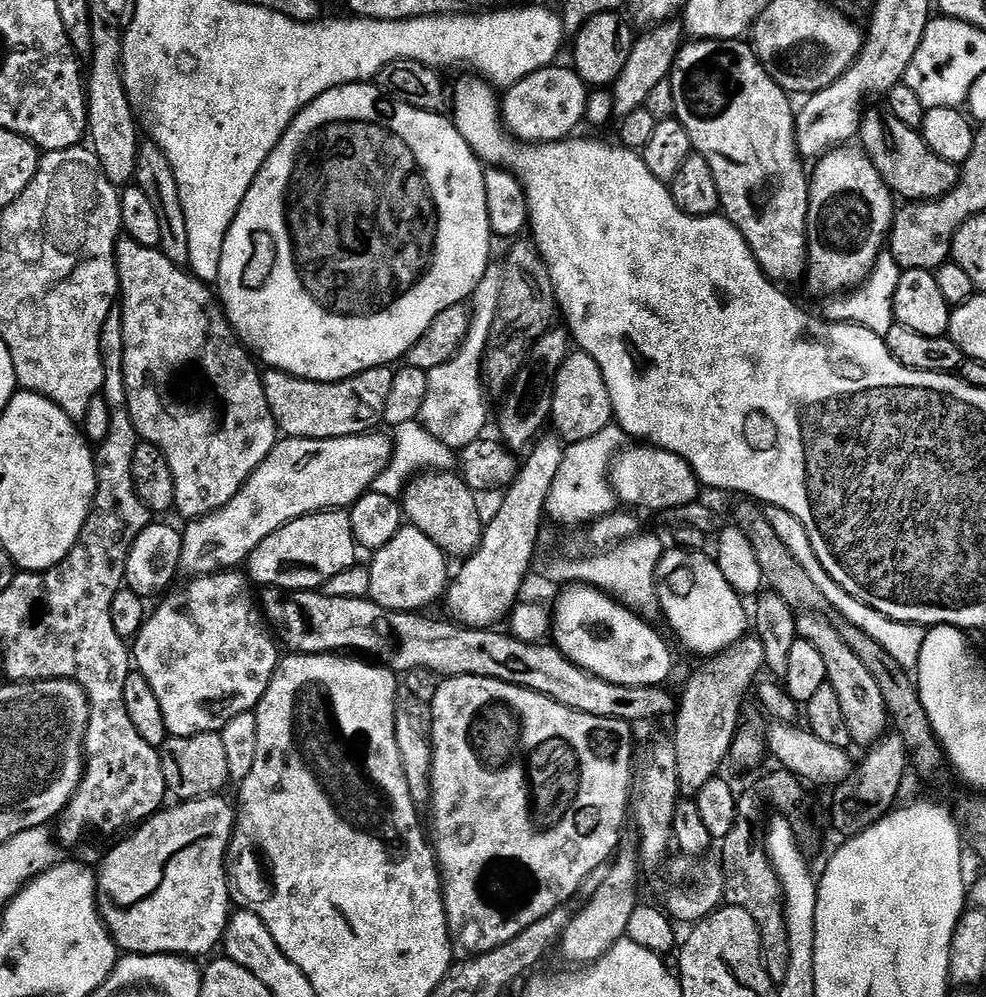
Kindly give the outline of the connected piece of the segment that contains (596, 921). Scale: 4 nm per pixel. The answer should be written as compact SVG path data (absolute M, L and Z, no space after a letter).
M625 845L623 852L624 860L618 861L619 859L617 859L603 873L603 876L605 875L604 885L601 886L600 893L580 913L577 914L576 912L571 917L571 921L562 935L564 956L572 964L591 966L596 961L601 960L619 940L625 939L628 923L638 905L638 900L635 900L634 896L636 894L638 876L641 876L642 869L639 849L635 845L628 847Z

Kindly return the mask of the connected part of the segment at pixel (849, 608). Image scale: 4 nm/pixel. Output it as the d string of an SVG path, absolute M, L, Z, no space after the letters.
M765 505L763 509L767 520L774 528L774 532L785 543L786 548L790 550L794 558L797 558L798 562L801 563L806 574L813 579L814 586L817 586L819 592L823 594L825 603L830 608L831 606L836 608L846 618L844 620L849 625L861 629L865 634L874 638L892 656L893 660L900 664L900 667L909 670L915 669L920 662L921 650L924 649L927 631L921 625L899 623L886 615L882 615L880 611L874 610L868 604L856 600L842 588L835 577L830 576L822 569L822 564L818 561L818 556L814 553L814 548L810 543L807 525L794 518L789 511L782 510L780 507Z

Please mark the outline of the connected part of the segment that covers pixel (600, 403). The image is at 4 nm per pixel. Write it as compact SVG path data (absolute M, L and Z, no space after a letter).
M576 350L573 356L571 353L560 366L554 381L552 420L556 424L555 431L568 442L585 440L587 436L601 432L609 423L613 412L614 400L600 363L589 352Z

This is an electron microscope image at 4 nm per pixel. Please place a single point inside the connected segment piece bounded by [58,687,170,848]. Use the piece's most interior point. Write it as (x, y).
(124, 783)

